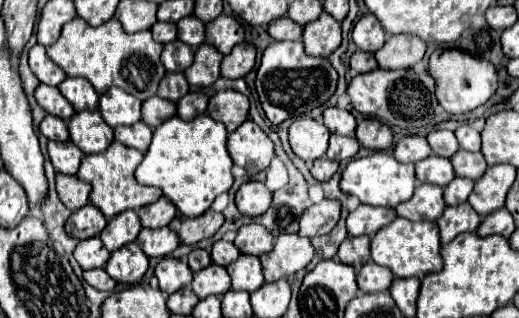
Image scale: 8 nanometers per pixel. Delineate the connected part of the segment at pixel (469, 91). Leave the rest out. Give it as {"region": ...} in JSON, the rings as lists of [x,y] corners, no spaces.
{"region":[[[436,50],[430,56],[430,76],[436,80],[438,104],[450,114],[466,114],[486,104],[498,90],[496,68],[484,60],[462,50]]]}

